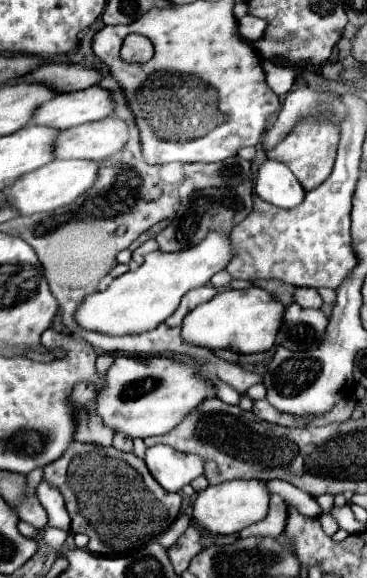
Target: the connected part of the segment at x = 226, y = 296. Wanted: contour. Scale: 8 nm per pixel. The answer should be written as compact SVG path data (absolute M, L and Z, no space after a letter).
M261 287L249 289L225 289L217 293L211 301L195 307L183 321L183 337L191 345L201 345L207 349L229 347L237 353L261 353L275 345L275 335L279 333L279 323L283 321L283 311L287 307L279 303L269 291Z

